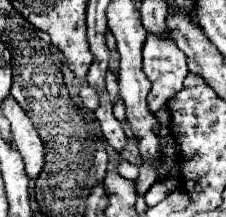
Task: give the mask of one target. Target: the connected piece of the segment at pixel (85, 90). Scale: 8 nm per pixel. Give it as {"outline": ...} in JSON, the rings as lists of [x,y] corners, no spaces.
{"outline":[[[83,85],[83,87],[79,89],[79,97],[81,97],[81,101],[83,101],[83,105],[85,105],[87,109],[95,111],[95,109],[99,107],[99,95],[97,95],[97,91],[95,91],[93,87]]]}

